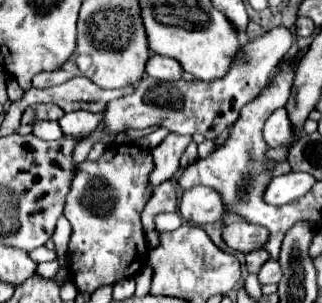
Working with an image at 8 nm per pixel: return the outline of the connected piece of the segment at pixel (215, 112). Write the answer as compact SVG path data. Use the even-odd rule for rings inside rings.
M277 26L267 30L263 36L253 40L241 40L241 50L237 52L233 64L229 66L223 78L203 82L203 80L175 80L163 82L153 78L143 78L131 96L117 98L109 102L103 110L103 128L107 134L125 132L131 128L149 128L163 126L169 132L177 134L203 134L209 140L215 140L223 130L227 130L239 116L239 110L253 102L261 90L267 86L271 72L285 58L291 48L291 30Z

